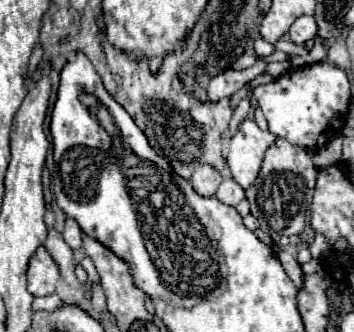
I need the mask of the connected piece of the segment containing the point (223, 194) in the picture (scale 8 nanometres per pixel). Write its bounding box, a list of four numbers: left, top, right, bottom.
[216,178,244,206]

